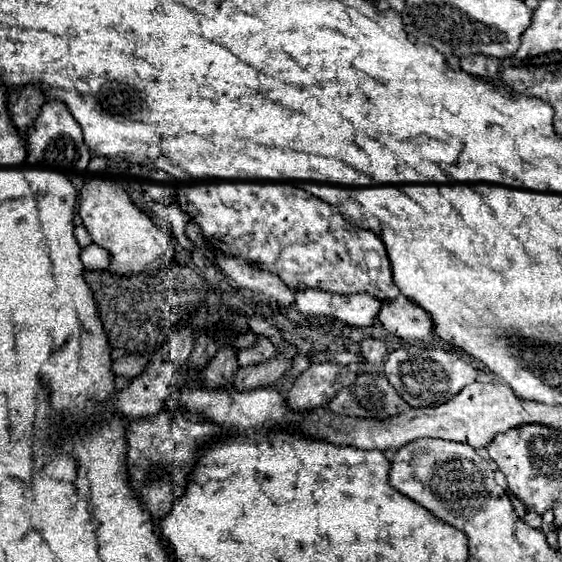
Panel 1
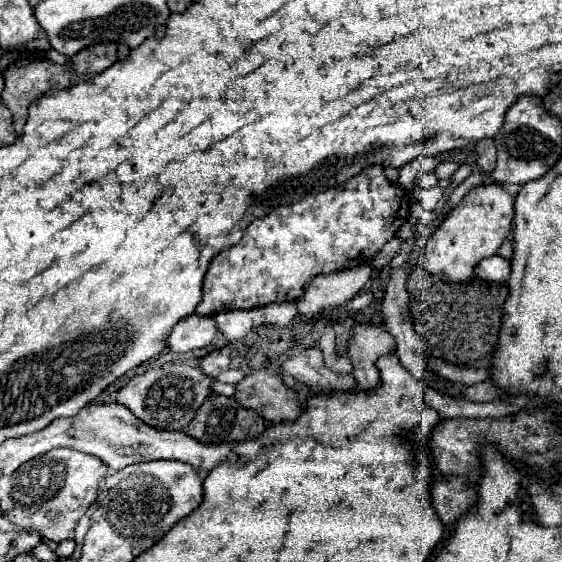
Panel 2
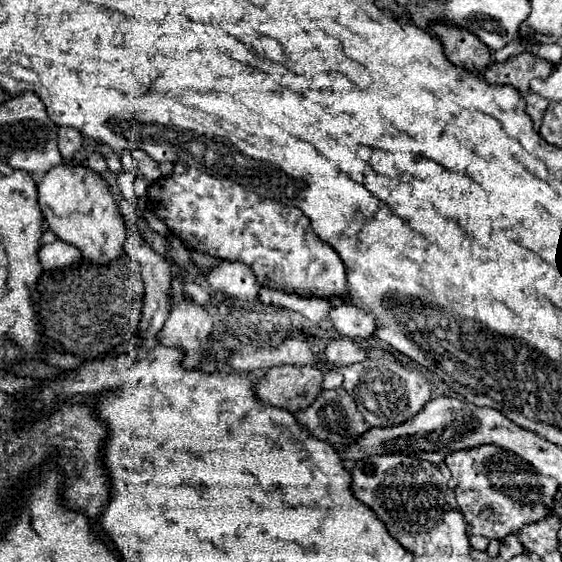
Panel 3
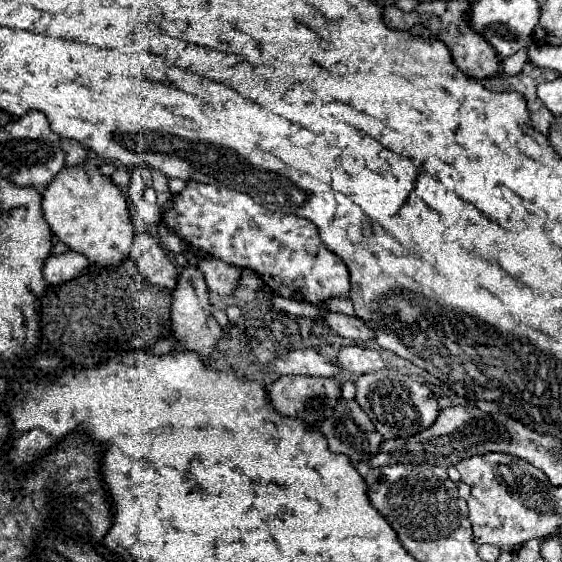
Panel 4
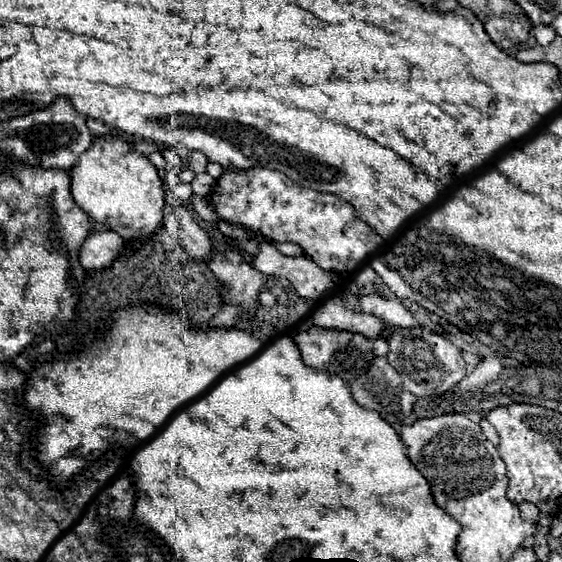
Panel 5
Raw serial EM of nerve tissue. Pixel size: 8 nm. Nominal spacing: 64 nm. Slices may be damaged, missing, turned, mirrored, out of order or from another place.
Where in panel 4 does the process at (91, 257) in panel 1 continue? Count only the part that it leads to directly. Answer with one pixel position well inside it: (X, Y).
(58, 269)

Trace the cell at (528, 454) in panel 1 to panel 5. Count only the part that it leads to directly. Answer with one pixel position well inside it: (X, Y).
(547, 455)

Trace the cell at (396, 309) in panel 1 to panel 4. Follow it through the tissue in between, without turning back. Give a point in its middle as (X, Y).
(348, 326)

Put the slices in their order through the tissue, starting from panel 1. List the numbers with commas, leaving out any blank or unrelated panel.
1, 2, 3, 4, 5

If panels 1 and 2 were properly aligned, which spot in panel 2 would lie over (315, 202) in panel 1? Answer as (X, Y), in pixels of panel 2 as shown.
(271, 220)

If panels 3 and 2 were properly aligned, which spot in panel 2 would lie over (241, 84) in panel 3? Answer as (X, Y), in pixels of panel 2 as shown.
(314, 94)

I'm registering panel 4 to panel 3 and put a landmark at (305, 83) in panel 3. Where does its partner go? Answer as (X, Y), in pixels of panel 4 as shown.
(311, 92)

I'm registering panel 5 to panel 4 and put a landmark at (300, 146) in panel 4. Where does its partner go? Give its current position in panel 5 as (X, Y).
(332, 120)

